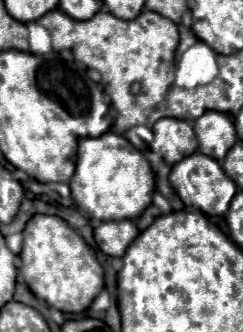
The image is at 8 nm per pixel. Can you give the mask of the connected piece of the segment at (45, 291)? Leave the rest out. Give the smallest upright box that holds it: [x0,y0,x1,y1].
[20,214,104,312]

